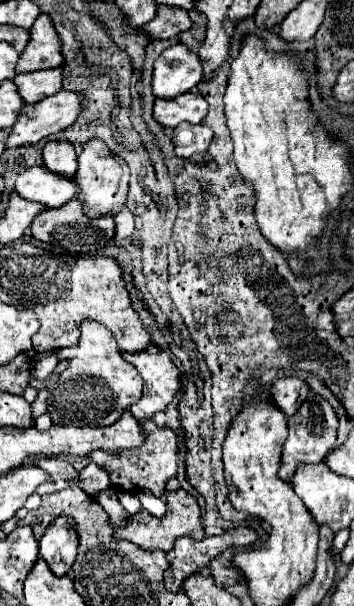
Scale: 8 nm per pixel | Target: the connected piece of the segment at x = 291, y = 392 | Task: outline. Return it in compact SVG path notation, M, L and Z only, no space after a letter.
M289 376L275 380L273 386L269 388L269 394L273 404L277 404L285 412L285 416L293 416L297 412L297 406L301 406L301 402L307 398L309 386L305 380Z

